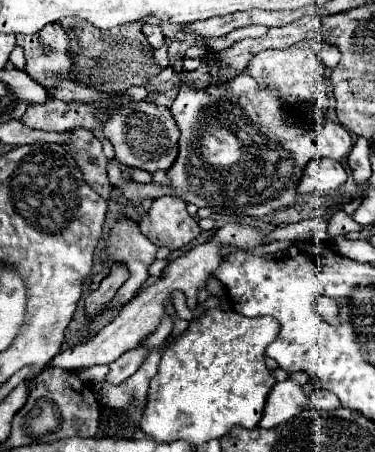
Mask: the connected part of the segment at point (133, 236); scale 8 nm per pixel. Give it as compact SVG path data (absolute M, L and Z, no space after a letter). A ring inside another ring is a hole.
M123 218L115 222L106 244L106 260L117 260L123 264L127 262L131 278L119 288L117 298L107 308L125 304L139 292L139 288L149 278L149 266L153 264L157 250L159 248L141 234L135 222Z

